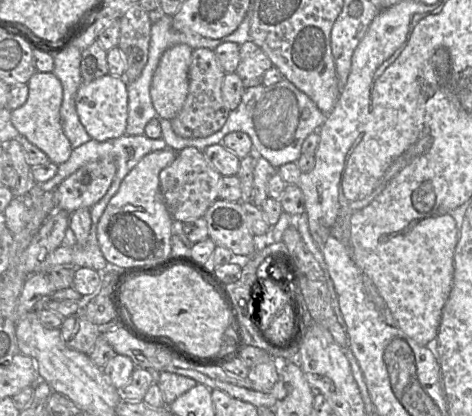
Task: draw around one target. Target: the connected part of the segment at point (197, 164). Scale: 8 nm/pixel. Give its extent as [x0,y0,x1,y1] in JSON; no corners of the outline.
[159,147,222,222]

